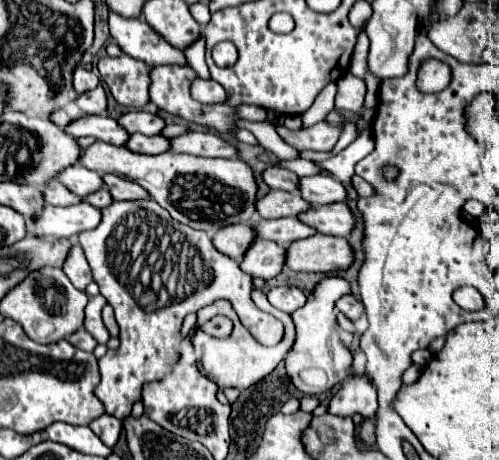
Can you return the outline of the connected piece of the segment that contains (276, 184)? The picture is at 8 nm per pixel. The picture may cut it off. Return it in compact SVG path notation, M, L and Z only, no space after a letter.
M271 167L263 173L263 179L265 183L271 187L271 189L283 189L283 191L299 191L299 175L287 171L287 169L281 169L281 167Z

